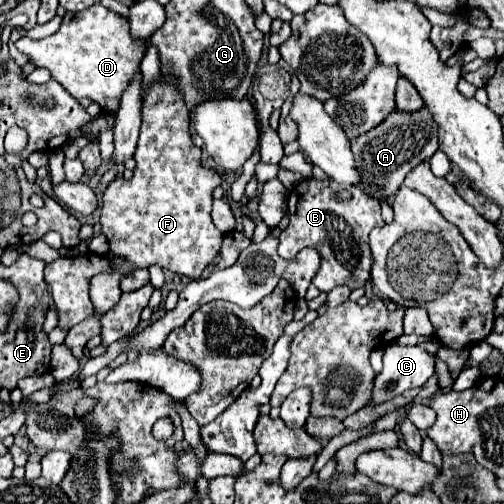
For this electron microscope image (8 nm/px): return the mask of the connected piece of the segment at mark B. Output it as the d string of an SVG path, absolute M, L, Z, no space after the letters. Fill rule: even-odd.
M302 180L288 194L288 228L280 234L278 254L282 258L294 258L304 246L314 246L322 254L322 266L314 276L312 284L320 292L330 292L334 286L346 284L352 290L364 286L370 276L372 254L368 246L368 234L382 226L384 220L380 216L380 204L372 202L358 186L340 186L332 180ZM336 190L350 190L352 198L340 200L332 194Z

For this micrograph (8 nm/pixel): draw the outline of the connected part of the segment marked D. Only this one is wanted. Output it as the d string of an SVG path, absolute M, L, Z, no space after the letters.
M94 4L76 14L68 12L56 34L42 40L30 40L24 36L16 46L30 56L30 62L48 68L52 78L74 98L86 96L110 112L118 110L124 90L130 86L132 78L140 74L140 62L148 48L146 42L136 42L136 38L128 34L128 18L104 8L102 4Z

